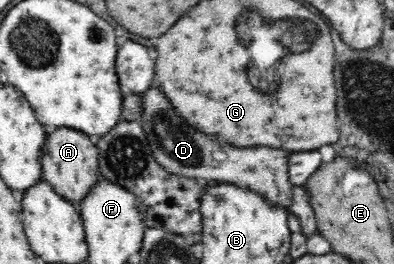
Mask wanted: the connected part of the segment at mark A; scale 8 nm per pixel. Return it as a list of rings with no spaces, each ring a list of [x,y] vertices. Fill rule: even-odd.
[[[57,127],[51,135],[47,136],[43,146],[42,180],[51,185],[51,188],[65,200],[74,205],[83,202],[83,198],[102,180],[98,169],[99,150],[95,139],[82,131],[68,127]]]

